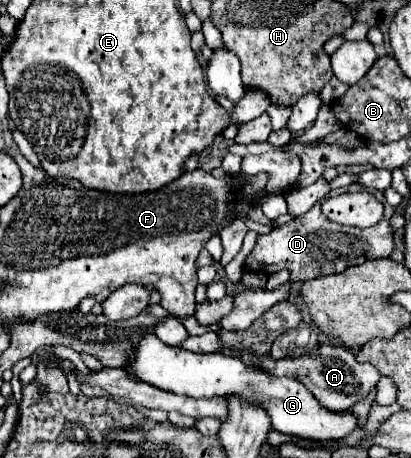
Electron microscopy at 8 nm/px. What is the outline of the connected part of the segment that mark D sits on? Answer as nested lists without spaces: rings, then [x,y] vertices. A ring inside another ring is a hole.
[[[316,202],[304,216],[294,218],[280,228],[272,228],[272,232],[268,234],[259,235],[254,250],[248,254],[246,268],[264,274],[288,270],[292,282],[304,282],[316,276],[338,274],[350,266],[364,264],[366,260],[388,258],[392,254],[394,242],[390,230],[390,216],[394,214],[394,208],[388,202],[384,202],[384,218],[370,228],[336,224],[322,214],[320,204],[322,202]]]

